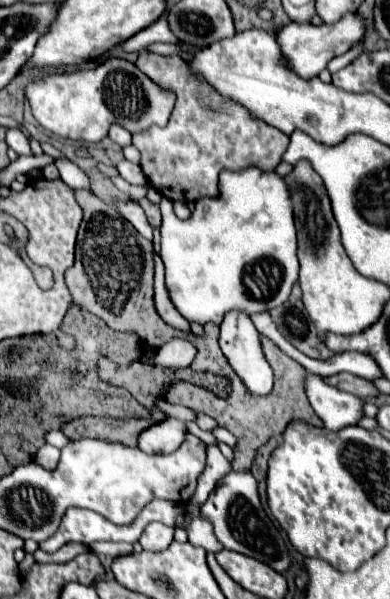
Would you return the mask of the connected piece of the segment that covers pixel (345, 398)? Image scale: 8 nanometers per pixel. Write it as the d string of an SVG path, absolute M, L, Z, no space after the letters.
M308 374L304 388L314 412L322 418L324 428L338 432L346 426L356 424L362 418L362 400L322 380L324 378L318 374Z

